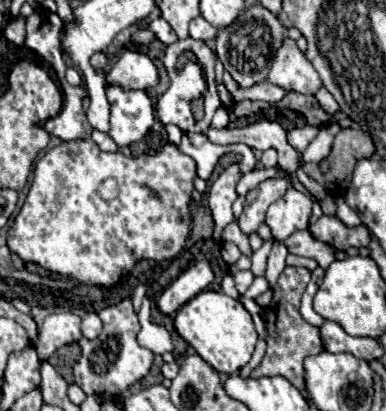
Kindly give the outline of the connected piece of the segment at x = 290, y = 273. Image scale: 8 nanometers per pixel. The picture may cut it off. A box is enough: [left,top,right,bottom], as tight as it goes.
[252,267,324,391]

